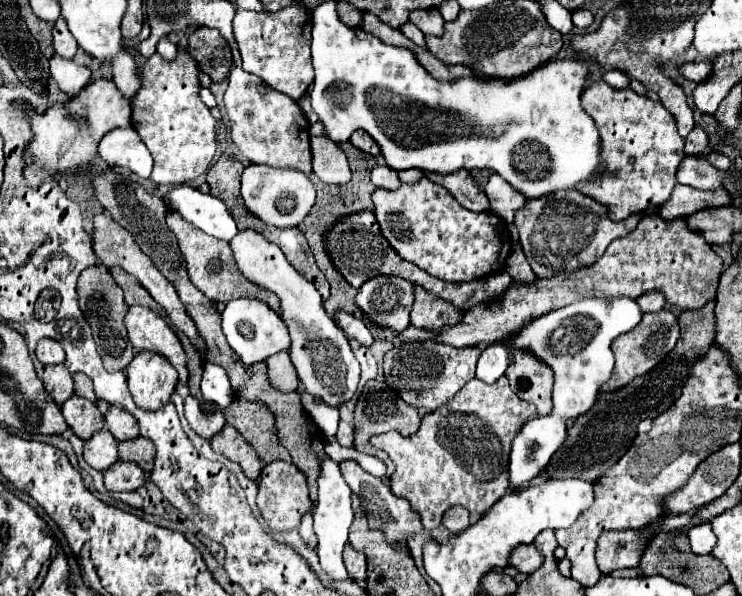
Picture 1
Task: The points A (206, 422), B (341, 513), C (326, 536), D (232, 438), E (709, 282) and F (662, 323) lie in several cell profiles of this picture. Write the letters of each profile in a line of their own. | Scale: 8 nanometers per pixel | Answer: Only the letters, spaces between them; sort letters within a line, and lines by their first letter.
A
B C
D
E
F

